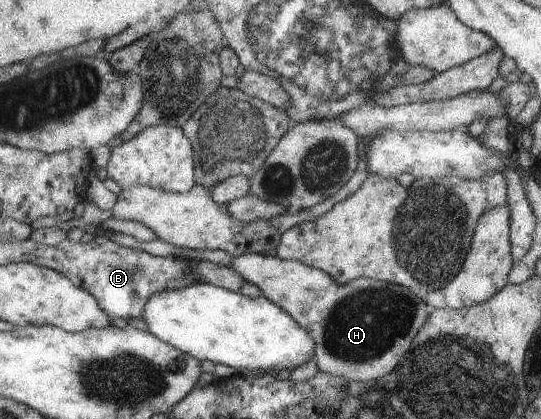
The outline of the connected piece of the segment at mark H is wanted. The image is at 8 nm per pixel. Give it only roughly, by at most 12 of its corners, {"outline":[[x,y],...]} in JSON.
{"outline":[[267,254],[231,267],[316,342],[374,382],[434,307],[413,290]]}

